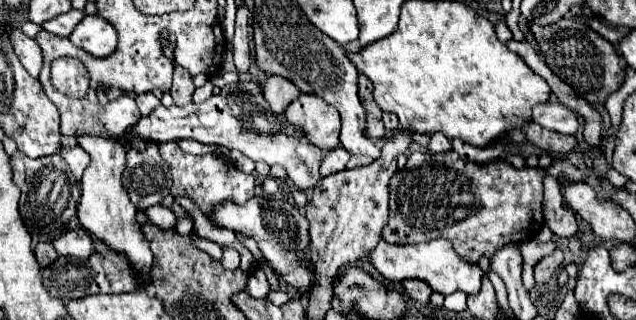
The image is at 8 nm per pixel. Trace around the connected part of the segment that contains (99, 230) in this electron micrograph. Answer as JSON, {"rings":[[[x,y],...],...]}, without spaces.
{"rings":[[[78,136],[80,146],[90,154],[90,164],[82,176],[82,198],[78,202],[78,220],[80,224],[98,240],[102,240],[116,254],[128,256],[128,264],[136,276],[138,288],[146,286],[152,268],[152,250],[144,238],[140,224],[136,222],[136,206],[130,202],[126,190],[122,188],[120,176],[124,170],[126,150],[114,140],[100,136]]]}

